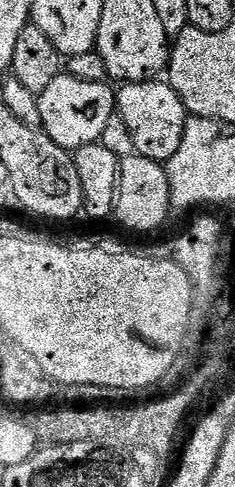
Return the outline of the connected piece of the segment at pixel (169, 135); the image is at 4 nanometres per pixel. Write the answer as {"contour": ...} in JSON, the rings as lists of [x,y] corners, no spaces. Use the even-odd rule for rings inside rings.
{"contour":[[[149,80],[121,85],[115,91],[114,106],[118,111],[118,118],[124,121],[124,126],[128,129],[128,138],[136,149],[133,151],[139,157],[167,164],[178,152],[186,131],[186,125],[184,125],[186,111],[179,96],[172,91],[167,81]]]}

